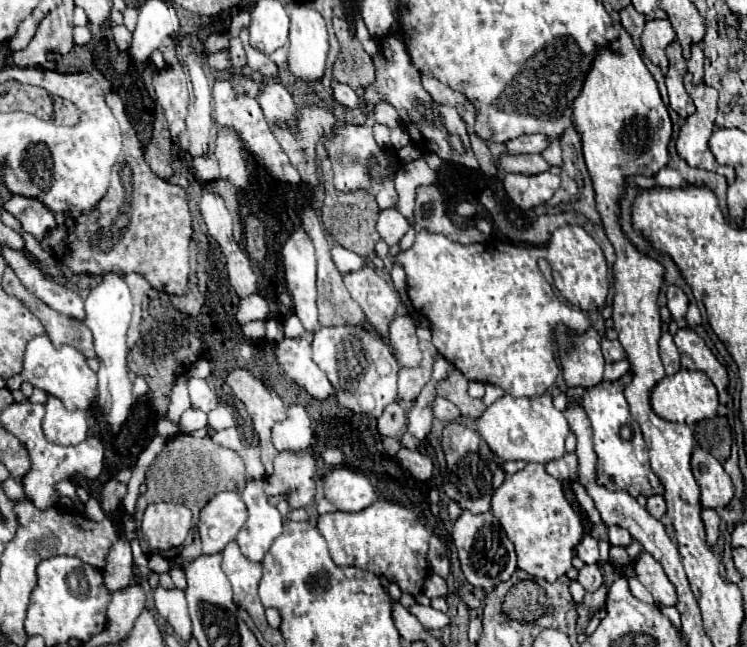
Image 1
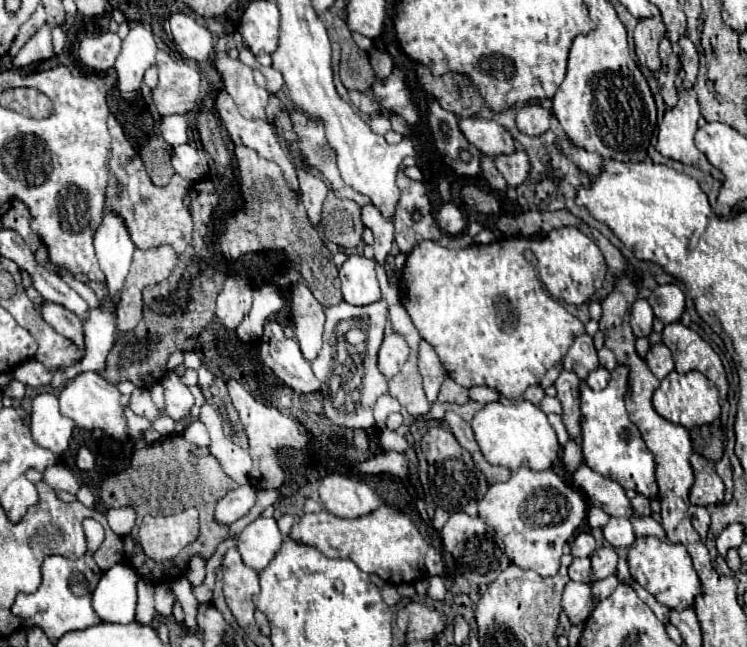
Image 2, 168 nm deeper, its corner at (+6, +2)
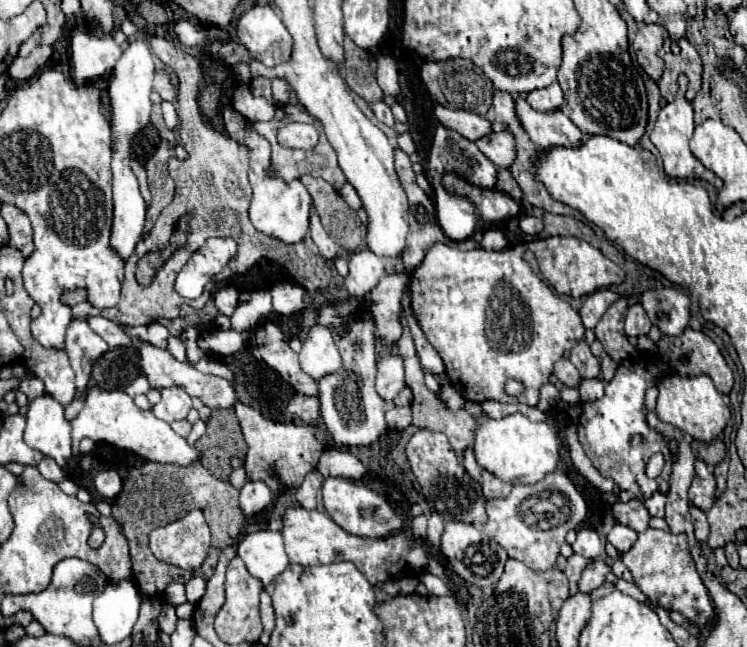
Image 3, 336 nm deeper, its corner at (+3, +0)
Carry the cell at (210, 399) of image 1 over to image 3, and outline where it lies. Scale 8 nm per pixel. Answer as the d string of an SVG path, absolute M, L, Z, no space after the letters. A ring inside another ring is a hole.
M168 387L160 389L162 401L152 407L152 413L158 419L164 421L176 421L176 419L186 419L190 407L192 407L192 397L182 389L182 387Z

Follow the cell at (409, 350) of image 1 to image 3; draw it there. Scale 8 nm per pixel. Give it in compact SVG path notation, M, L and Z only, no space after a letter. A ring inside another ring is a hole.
M396 351L384 355L378 361L378 373L376 373L376 389L378 395L386 401L392 403L392 399L406 387L404 381L404 365L402 357L398 357Z

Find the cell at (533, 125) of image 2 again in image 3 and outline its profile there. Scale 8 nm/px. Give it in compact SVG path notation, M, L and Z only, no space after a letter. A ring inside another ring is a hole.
M556 81L550 87L546 87L546 89L534 89L534 91L530 91L526 99L538 111L558 109L562 105L562 101L564 101L562 89L560 89L560 85Z

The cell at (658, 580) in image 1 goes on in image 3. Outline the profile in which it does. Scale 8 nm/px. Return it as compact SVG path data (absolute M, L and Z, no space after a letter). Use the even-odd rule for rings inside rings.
M646 529L638 535L634 547L622 555L622 561L630 569L634 583L650 599L652 605L664 607L666 611L678 611L684 619L698 627L714 621L714 605L700 573L696 571L684 533L674 535L660 529Z

